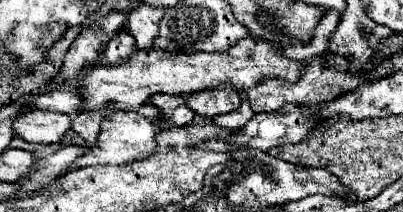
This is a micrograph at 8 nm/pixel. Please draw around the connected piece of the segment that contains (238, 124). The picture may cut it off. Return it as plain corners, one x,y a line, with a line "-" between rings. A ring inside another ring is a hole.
244,99
240,109
238,111
232,111
232,113
226,113
226,115
220,115
220,117
214,117
214,125
220,125
220,127
226,127
226,129
242,129
246,125
246,121
252,117
252,109
250,109
250,103

